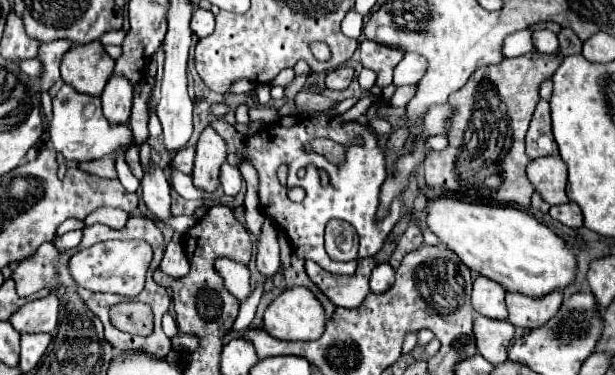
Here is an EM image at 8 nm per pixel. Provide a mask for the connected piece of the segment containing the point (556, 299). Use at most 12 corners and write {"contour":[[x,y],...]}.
{"contour":[[509,292],[509,322],[525,330],[559,312],[563,292],[529,298]]}

